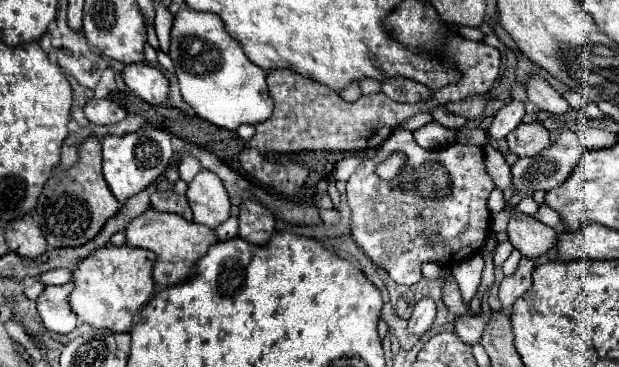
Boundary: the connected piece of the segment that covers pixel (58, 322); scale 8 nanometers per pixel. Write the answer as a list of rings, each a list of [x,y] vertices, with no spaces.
[[[72,282],[64,286],[48,286],[36,300],[42,322],[50,332],[70,334],[78,326],[78,316],[72,312],[68,302],[72,286]]]

